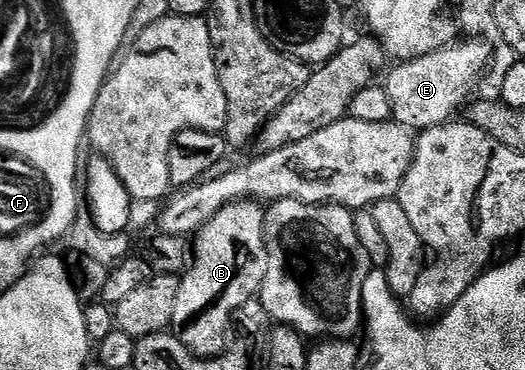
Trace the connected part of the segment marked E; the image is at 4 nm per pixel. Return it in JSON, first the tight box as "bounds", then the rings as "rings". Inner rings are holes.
{"bounds":[384,39,492,130],"rings":[[[459,39],[415,60],[403,60],[393,65],[395,68],[384,79],[388,102],[392,102],[393,123],[401,124],[407,130],[435,128],[447,123],[453,117],[450,115],[462,103],[467,103],[466,95],[471,94],[486,71],[492,53],[491,46],[482,41],[484,39],[469,39]]]}

